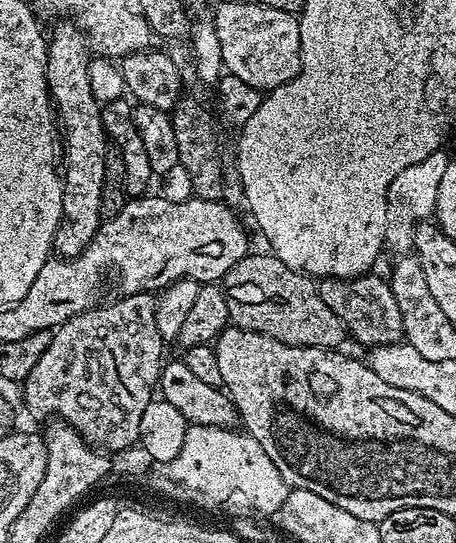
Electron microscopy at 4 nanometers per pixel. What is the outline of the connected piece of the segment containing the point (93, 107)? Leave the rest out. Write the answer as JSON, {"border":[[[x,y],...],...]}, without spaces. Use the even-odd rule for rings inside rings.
{"border":[[[72,20],[54,21],[53,31],[48,31],[47,84],[59,123],[59,134],[65,137],[65,166],[63,162],[63,208],[59,228],[55,232],[53,249],[62,258],[74,258],[91,244],[95,232],[102,224],[101,197],[105,179],[105,151],[107,139],[101,115],[102,103],[95,100],[87,68],[91,51],[89,39]]]}

